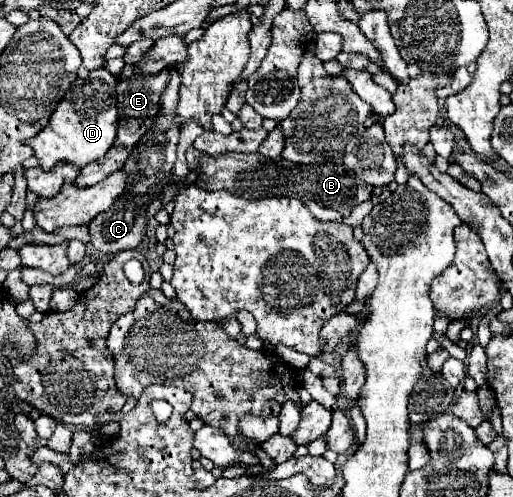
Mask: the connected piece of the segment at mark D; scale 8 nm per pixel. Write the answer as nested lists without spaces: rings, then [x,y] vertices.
[[[98,68],[88,74],[88,78],[76,78],[74,86],[66,92],[62,102],[58,102],[50,122],[26,144],[32,146],[40,168],[50,170],[58,162],[72,162],[76,166],[86,166],[92,160],[102,158],[116,138],[118,110],[116,110],[116,78],[106,70]]]

